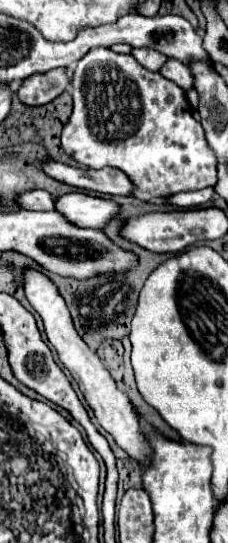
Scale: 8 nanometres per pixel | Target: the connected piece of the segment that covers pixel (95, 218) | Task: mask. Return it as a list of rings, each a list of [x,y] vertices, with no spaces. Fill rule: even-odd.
[[[71,192],[57,198],[57,210],[81,228],[105,228],[121,206],[111,198],[97,198],[85,192]]]

